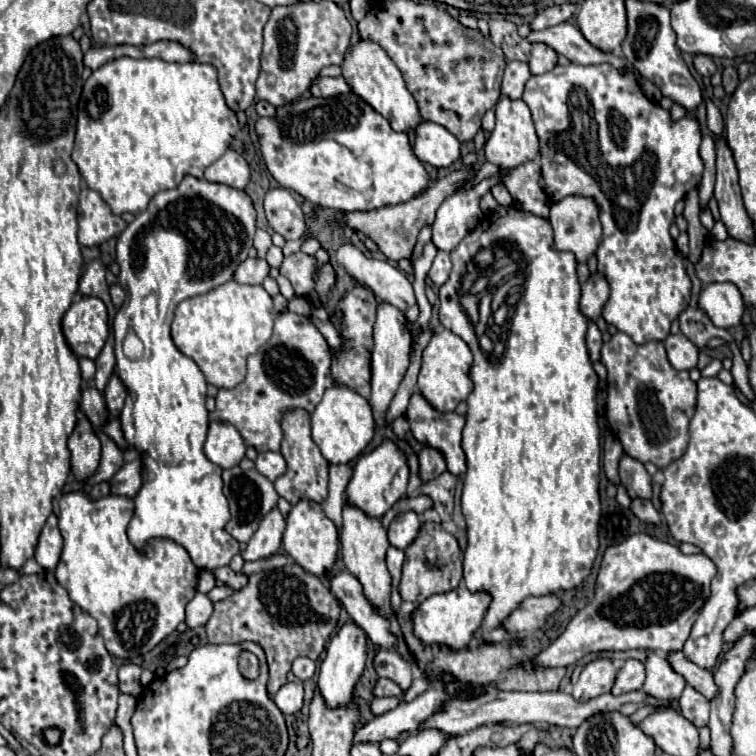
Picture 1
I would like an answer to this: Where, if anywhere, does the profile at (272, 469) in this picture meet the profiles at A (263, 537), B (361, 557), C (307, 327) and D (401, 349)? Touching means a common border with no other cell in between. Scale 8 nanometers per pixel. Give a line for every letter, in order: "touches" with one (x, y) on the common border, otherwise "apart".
A: apart
B: apart
C: touches (269, 450)
D: apart

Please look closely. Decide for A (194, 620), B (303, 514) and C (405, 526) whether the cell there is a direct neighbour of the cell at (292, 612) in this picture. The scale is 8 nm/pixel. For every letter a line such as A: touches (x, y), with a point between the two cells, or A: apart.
A: touches (210, 614)
B: touches (305, 569)
C: apart

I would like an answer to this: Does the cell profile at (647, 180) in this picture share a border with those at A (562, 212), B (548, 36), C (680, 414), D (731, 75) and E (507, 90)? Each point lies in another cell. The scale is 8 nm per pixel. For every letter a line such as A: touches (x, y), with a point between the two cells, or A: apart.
A: touches (598, 214)
B: touches (601, 63)
C: touches (634, 340)
D: apart
E: touches (524, 86)

